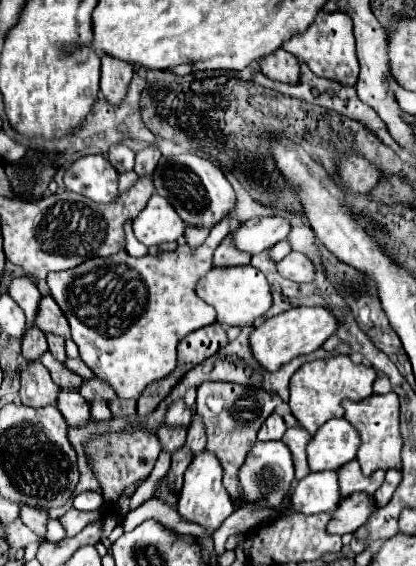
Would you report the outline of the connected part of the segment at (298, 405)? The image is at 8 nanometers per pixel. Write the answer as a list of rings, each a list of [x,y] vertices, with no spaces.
[[[338,354],[338,356],[332,356],[332,358],[326,358],[326,360],[314,360],[314,362],[308,362],[304,366],[300,366],[296,372],[294,372],[294,378],[290,380],[290,410],[292,414],[296,416],[296,420],[310,432],[310,434],[316,434],[318,428],[328,422],[330,418],[342,418],[344,416],[344,408],[340,406],[340,402],[344,398],[348,400],[364,400],[372,394],[372,384],[376,380],[376,370],[372,366],[364,366],[364,364],[354,364],[348,356],[344,354]]]

